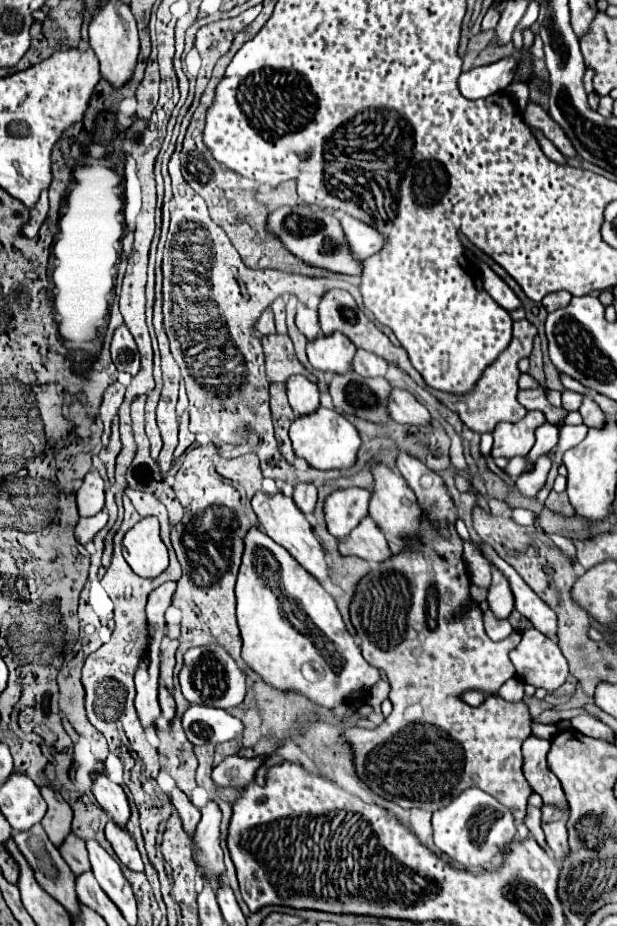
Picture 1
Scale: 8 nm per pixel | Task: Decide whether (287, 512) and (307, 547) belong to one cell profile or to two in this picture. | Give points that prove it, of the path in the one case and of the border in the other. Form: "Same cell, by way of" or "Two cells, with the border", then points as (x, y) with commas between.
Same cell, by way of (302, 546)

